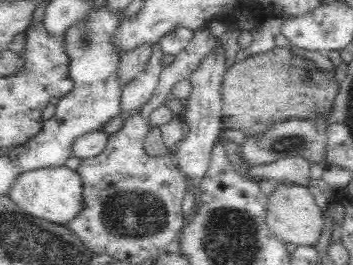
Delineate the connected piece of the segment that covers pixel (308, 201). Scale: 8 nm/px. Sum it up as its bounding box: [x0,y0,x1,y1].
[266,182,324,249]

